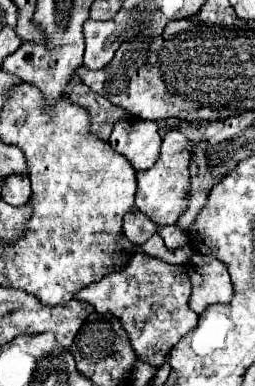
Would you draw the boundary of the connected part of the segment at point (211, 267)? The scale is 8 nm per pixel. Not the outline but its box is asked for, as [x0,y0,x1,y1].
[187,253,233,313]

